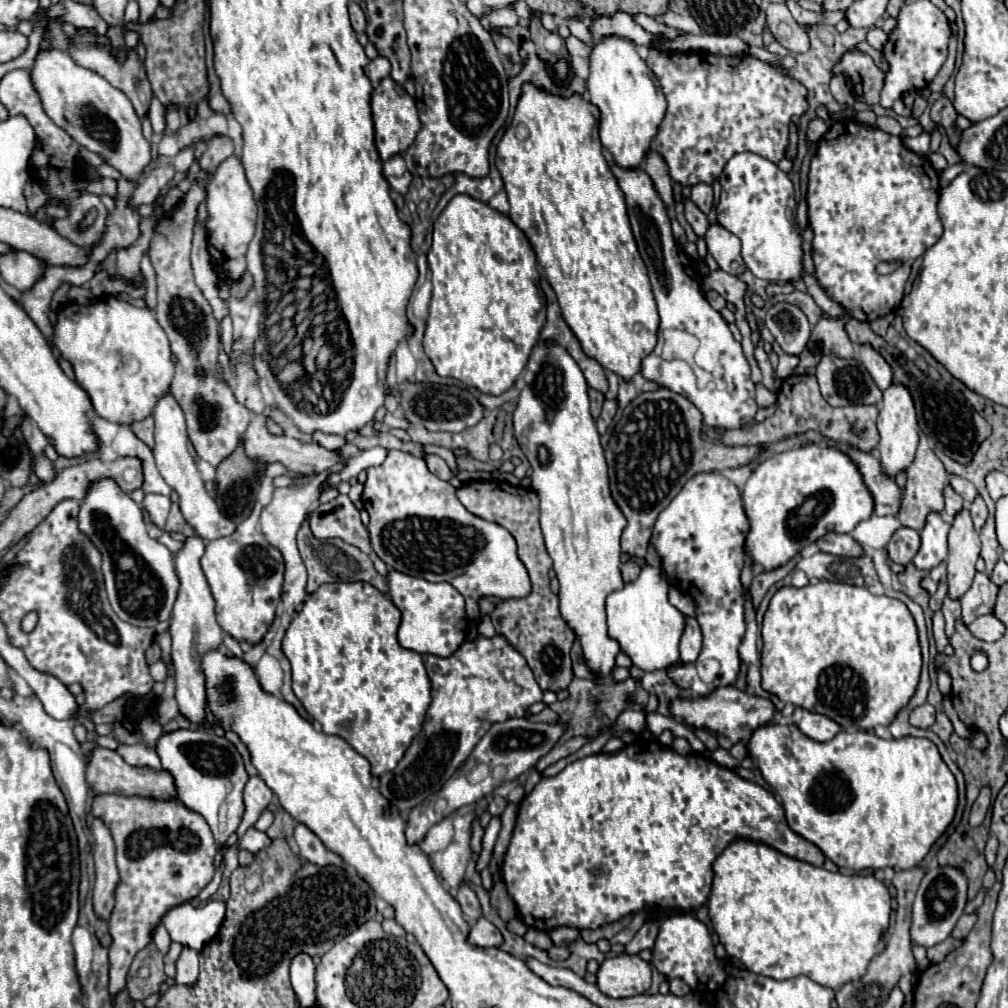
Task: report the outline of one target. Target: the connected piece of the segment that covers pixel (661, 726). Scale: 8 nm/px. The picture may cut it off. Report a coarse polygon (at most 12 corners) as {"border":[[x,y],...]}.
{"border":[[645,712],[649,730],[657,738],[663,730],[683,736],[695,752],[705,752],[705,744],[669,716]]}

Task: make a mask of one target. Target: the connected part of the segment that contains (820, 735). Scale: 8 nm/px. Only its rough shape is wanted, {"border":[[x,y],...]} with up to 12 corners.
{"border":[[795,708],[793,724],[817,742],[831,740],[841,726],[823,714]]}

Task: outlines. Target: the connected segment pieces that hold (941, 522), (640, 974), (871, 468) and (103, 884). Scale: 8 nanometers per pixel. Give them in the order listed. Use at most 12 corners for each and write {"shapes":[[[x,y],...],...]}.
{"shapes":[[[931,512],[913,564],[925,572],[947,558],[951,524]],[[641,956],[607,958],[597,972],[605,996],[629,998],[651,988]],[[845,452],[871,490],[875,514],[897,514],[901,490],[873,454]],[[93,818],[93,908],[109,918],[119,870],[115,842],[101,818]]]}

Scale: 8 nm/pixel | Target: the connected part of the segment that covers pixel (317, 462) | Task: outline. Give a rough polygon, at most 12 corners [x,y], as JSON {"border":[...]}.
{"border":[[255,414],[241,442],[251,460],[289,472],[325,472],[339,454],[267,432]]}

